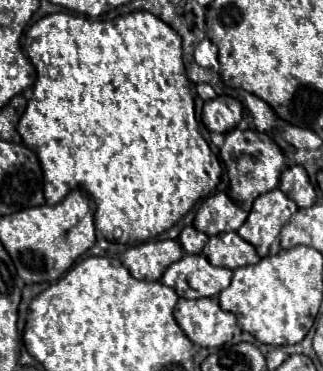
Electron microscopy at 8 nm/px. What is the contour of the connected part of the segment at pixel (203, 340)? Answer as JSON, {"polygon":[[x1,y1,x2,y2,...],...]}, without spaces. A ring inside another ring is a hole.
{"polygon":[[179,298,173,316,185,336,197,346,217,348,233,338,235,316,221,310,215,298]]}

